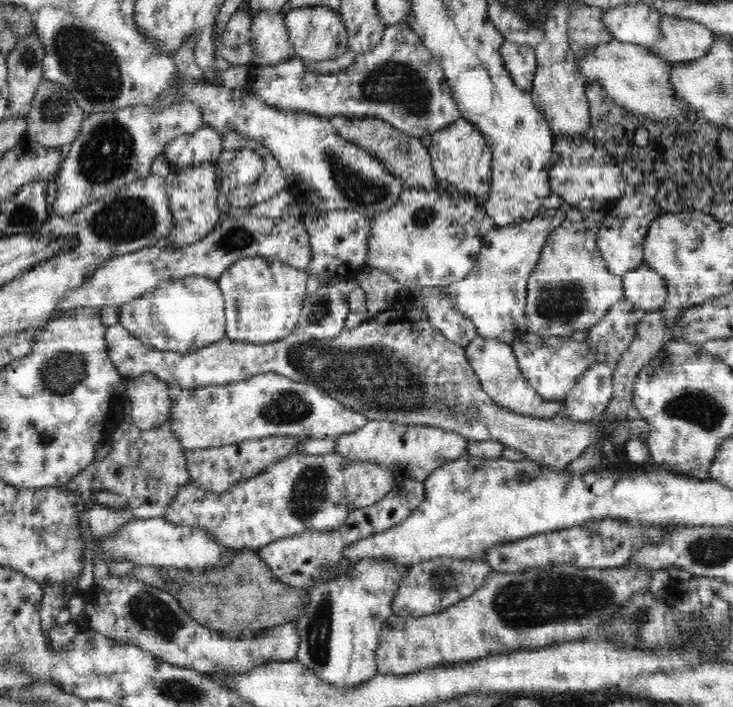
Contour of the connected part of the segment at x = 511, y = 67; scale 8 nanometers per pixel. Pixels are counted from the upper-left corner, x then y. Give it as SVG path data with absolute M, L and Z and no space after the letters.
M505 41L500 48L500 55L516 86L530 92L536 74L536 51L528 45Z

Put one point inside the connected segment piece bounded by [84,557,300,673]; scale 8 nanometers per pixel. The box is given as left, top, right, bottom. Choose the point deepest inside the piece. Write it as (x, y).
(129, 611)

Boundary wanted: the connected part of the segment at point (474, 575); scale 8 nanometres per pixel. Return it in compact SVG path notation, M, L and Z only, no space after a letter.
M447 556L414 564L402 577L394 595L393 614L402 619L439 613L478 590L492 571L492 567L482 560L458 560Z

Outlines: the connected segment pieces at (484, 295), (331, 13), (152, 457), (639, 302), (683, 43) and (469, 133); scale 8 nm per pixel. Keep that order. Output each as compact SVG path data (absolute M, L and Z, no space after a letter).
M559 207L538 213L538 216L532 220L524 221L522 224L488 231L488 235L484 236L482 248L472 272L464 280L450 284L446 288L452 306L477 326L480 336L511 344L516 340L516 337L527 333L528 321L525 318L525 308L527 307L529 276L536 269L543 247L547 244L548 236L551 236L552 232L564 222L564 218L566 218L566 209Z
M307 7L286 10L286 30L292 47L304 61L336 60L340 58L349 47L347 28L338 11L330 7Z
M172 408L161 430L140 431L137 440L134 440L134 434L130 432L126 432L128 440L124 440L124 432L111 434L112 450L94 465L86 466L69 484L60 487L61 490L80 496L97 491L112 492L126 498L134 519L162 518L172 504L172 498L191 482L184 448L180 446L171 429L171 410Z
M646 264L624 274L623 288L624 298L641 313L662 310L667 299L664 278Z
M668 14L661 16L661 37L653 51L670 63L683 63L704 56L716 40L706 26Z
M462 116L454 120L446 128L431 135L428 150L432 170L438 179L438 188L455 194L467 193L472 197L487 198L490 184L492 184L490 179L492 150L484 135L472 123Z

